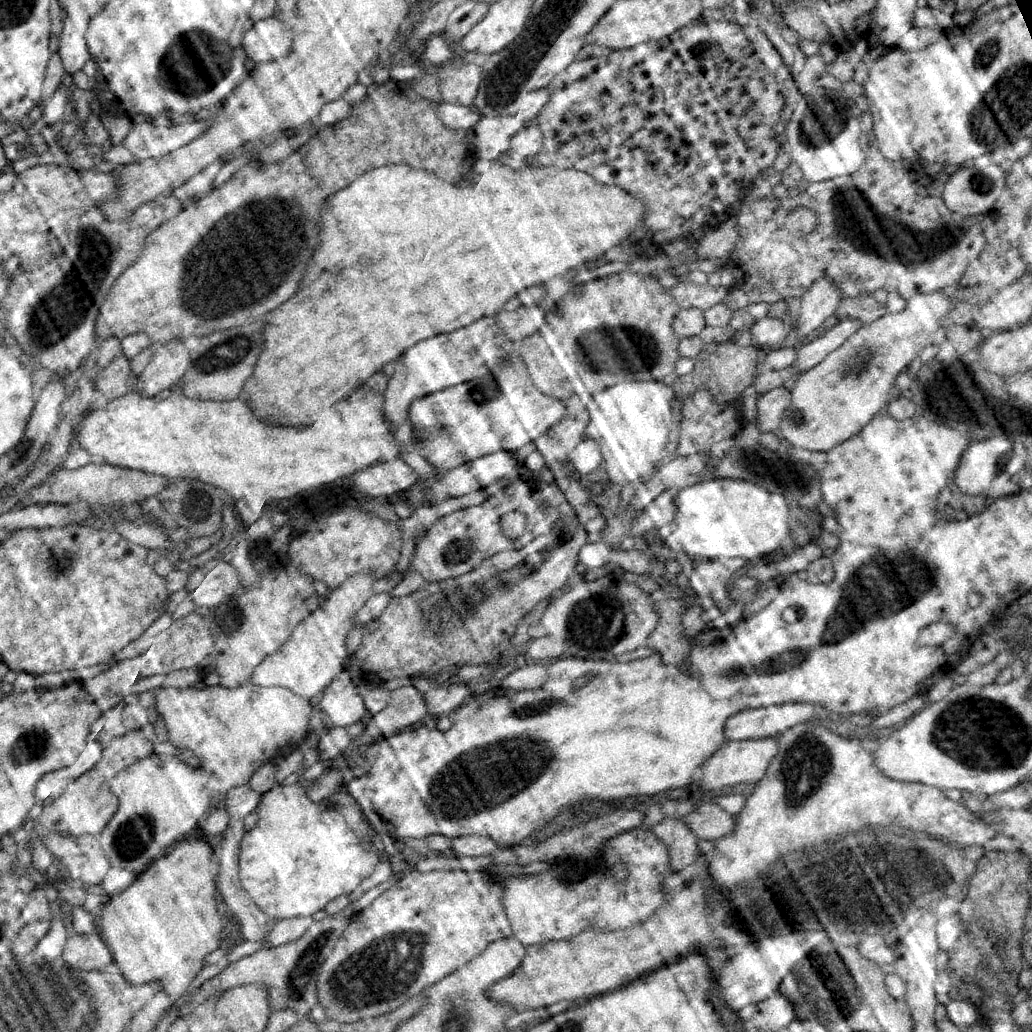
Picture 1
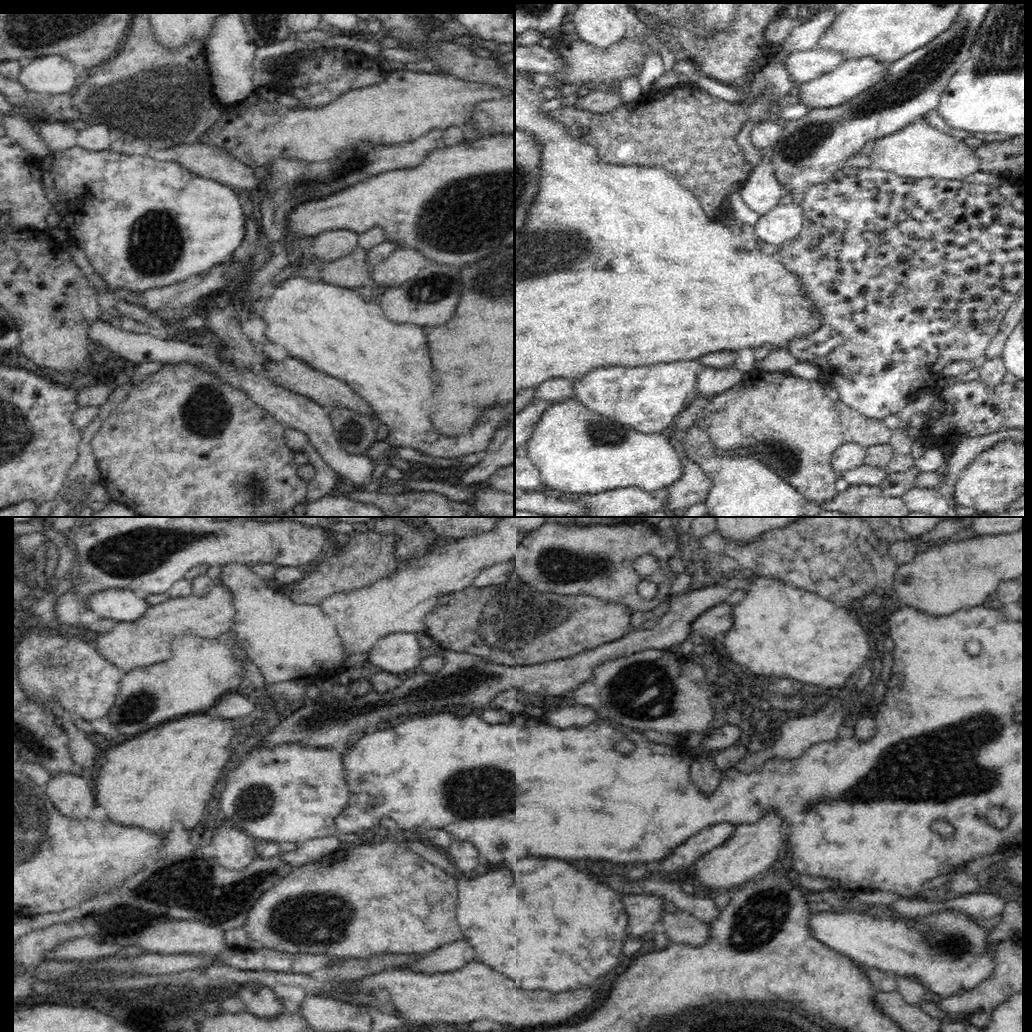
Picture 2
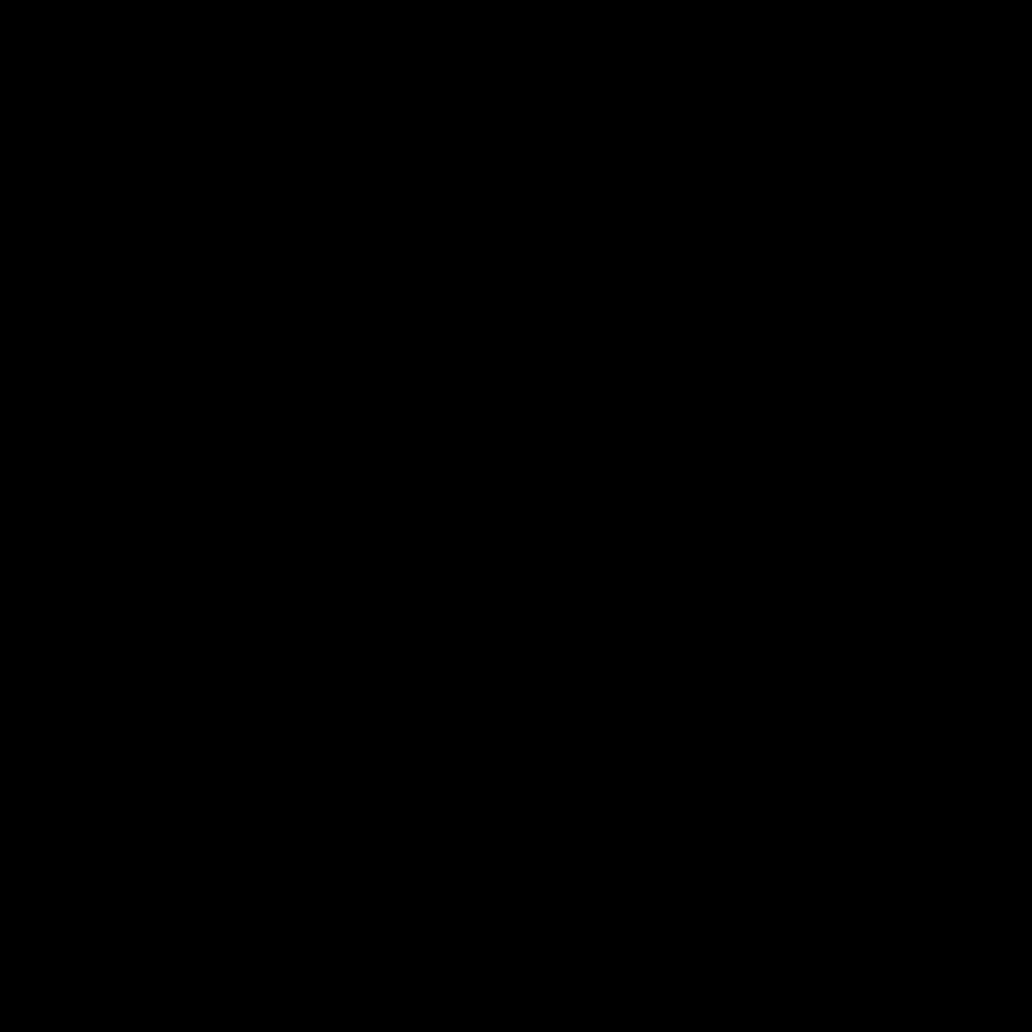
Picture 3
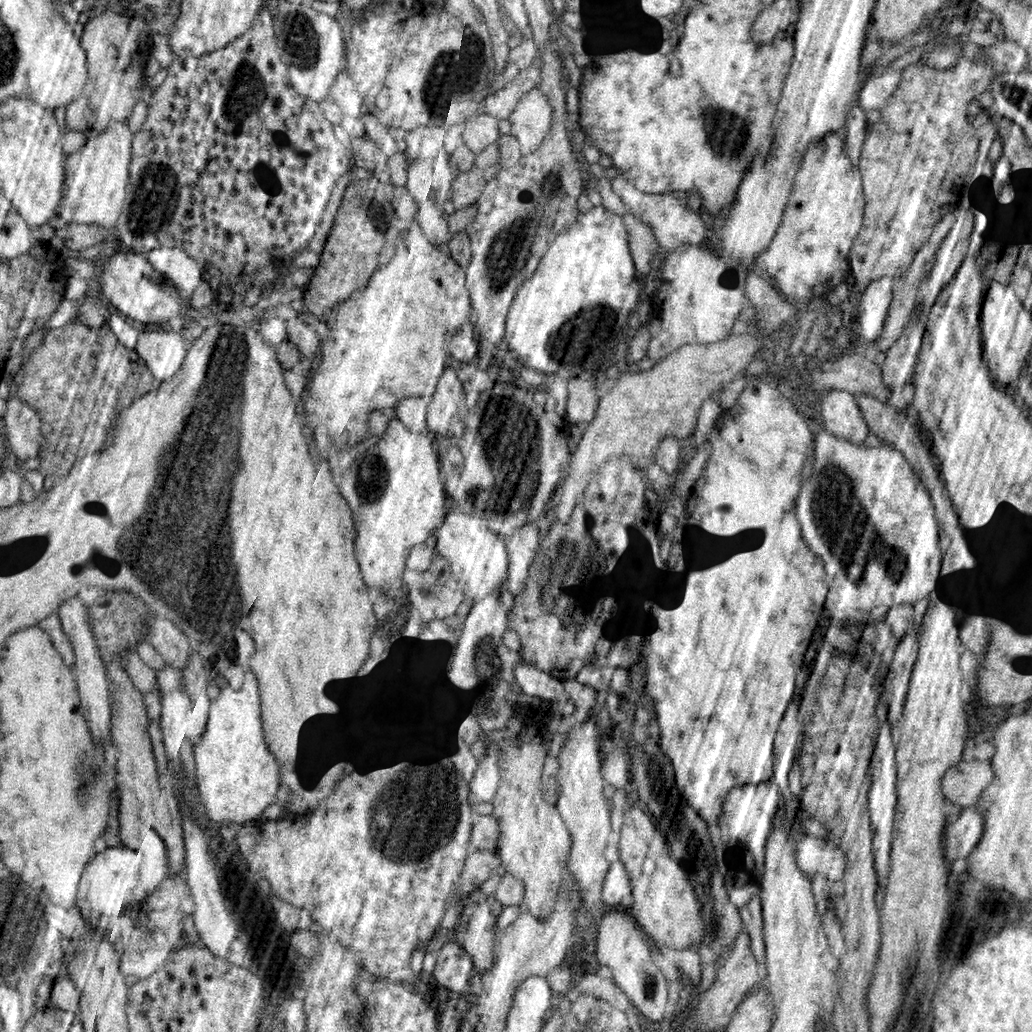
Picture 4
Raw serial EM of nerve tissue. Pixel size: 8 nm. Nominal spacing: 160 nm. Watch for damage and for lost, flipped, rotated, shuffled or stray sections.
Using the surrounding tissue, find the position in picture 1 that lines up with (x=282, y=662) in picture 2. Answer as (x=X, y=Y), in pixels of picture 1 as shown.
(x=237, y=752)

